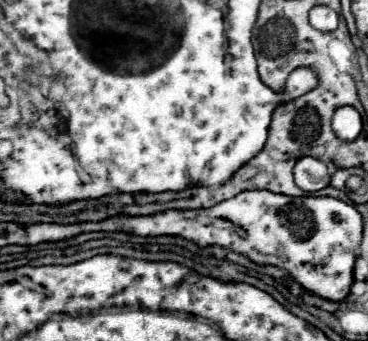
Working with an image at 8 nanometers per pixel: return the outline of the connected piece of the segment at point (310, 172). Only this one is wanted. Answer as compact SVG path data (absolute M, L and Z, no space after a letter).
M307 156L297 161L293 174L296 185L304 192L318 191L330 184L330 169L313 157Z

